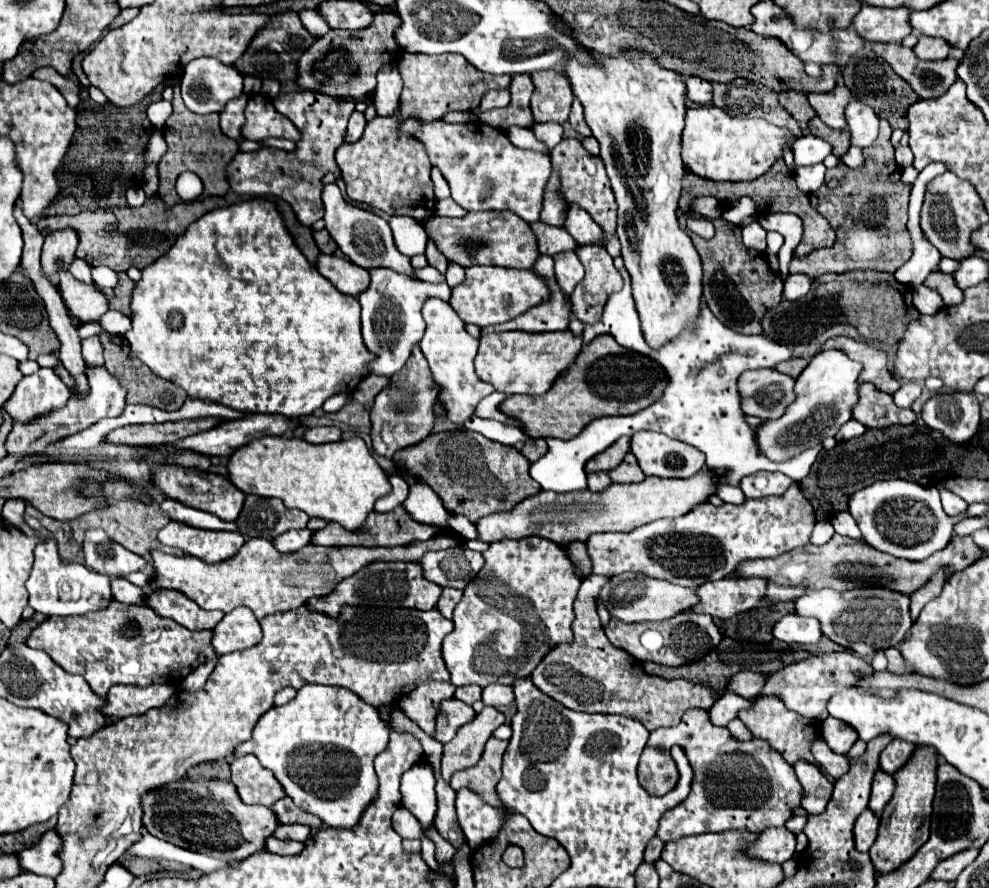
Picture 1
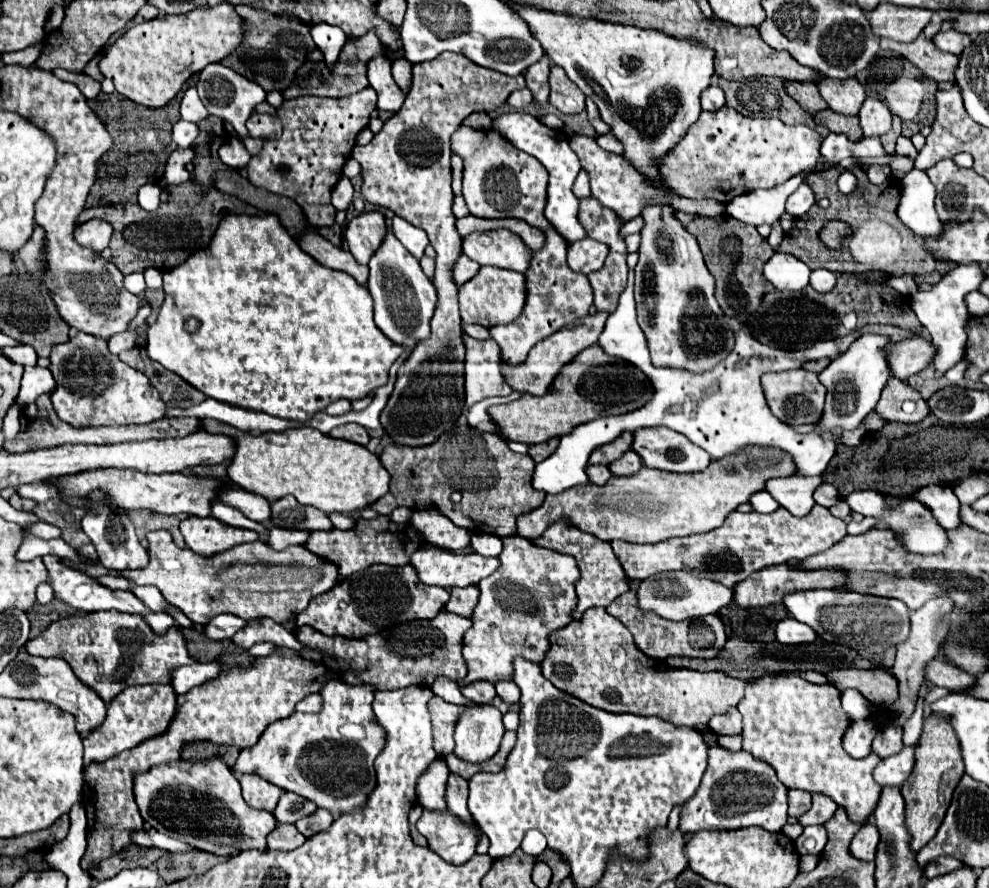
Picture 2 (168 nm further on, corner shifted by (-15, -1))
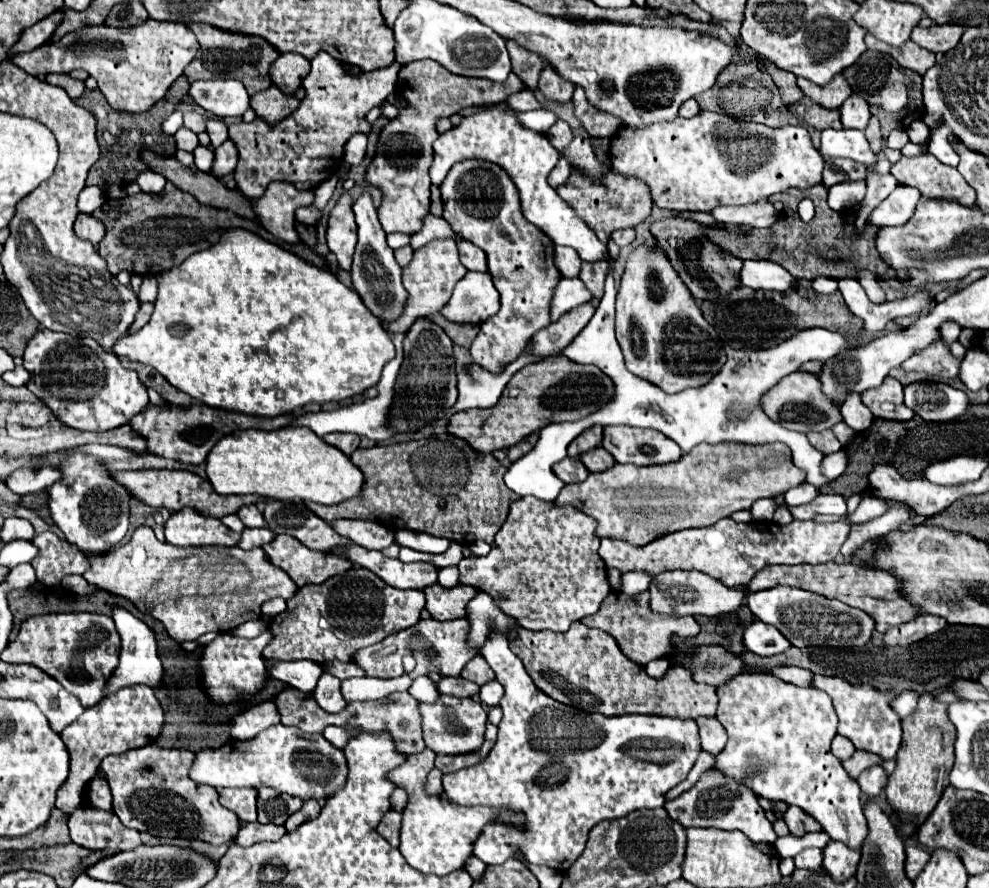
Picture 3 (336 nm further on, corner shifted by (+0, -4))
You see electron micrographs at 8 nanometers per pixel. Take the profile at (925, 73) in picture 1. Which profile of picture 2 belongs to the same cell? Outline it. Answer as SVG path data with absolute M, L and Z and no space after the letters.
M920 35L912 43L898 43L892 39L882 39L880 41L882 49L892 49L906 57L922 75L928 79L936 81L938 85L942 83L956 83L956 67L958 67L958 57L952 53L942 53L936 49L932 41L928 41L924 35Z

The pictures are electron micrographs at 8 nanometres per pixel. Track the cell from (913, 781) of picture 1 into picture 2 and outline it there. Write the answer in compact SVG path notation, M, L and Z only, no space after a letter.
M934 715L928 717L916 747L914 771L902 785L902 797L906 801L906 829L912 837L910 849L914 853L918 853L938 833L944 813L952 799L952 791L962 775L964 775L964 763L960 755L960 743L952 727L942 719L934 719Z

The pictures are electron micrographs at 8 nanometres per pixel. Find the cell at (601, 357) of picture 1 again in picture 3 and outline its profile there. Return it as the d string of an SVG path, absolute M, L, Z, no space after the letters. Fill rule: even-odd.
M561 354L549 356L521 368L511 378L503 396L493 408L453 414L449 418L447 432L469 442L473 450L483 454L489 454L495 450L507 450L519 440L523 440L525 436L529 436L531 432L537 432L547 424L585 418L587 414L601 408L605 402L609 402L611 394L613 394L613 382L605 378L605 374L597 366L575 364ZM513 388L519 390L515 398L509 396Z

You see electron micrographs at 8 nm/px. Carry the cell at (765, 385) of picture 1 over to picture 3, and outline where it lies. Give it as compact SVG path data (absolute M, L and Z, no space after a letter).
M793 372L789 376L785 376L777 386L773 386L763 396L763 410L765 410L765 414L769 414L769 418L783 424L785 428L805 432L805 434L823 432L843 420L839 406L831 398L825 398L825 394L821 392L819 376L811 374L811 372Z

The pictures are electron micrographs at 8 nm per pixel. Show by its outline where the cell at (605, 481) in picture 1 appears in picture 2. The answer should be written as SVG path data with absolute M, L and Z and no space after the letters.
M590 465L590 467L588 467L588 477L590 477L592 483L604 485L604 483L612 477L612 473L610 473L610 469L604 467L604 465Z

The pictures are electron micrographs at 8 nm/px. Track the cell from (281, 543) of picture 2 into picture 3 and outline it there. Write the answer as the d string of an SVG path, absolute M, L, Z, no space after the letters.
M245 528L239 540L239 548L243 550L251 550L255 546L265 546L273 540L273 534L269 528Z

